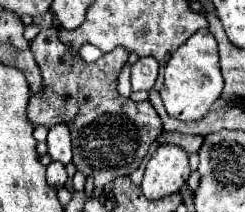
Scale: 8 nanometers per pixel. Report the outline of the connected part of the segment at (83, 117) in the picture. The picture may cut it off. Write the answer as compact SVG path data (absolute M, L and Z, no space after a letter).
M53 28L41 30L29 48L43 76L41 92L29 98L29 120L35 126L43 124L47 128L57 122L69 126L73 138L73 164L85 176L93 178L93 192L101 192L115 178L129 176L137 170L149 146L163 132L163 126L151 102L131 102L117 92L117 76L127 62L129 50L115 48L89 64L65 48Z

